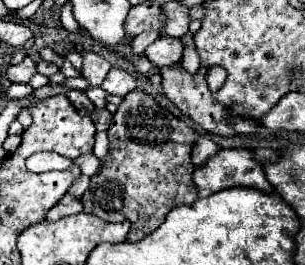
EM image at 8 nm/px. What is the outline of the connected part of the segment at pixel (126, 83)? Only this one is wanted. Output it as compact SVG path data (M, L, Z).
M112 67L108 71L108 75L106 75L104 83L102 83L102 89L106 93L118 95L118 97L128 95L134 87L136 87L136 79L130 73L126 73L124 69L116 69L116 67Z

